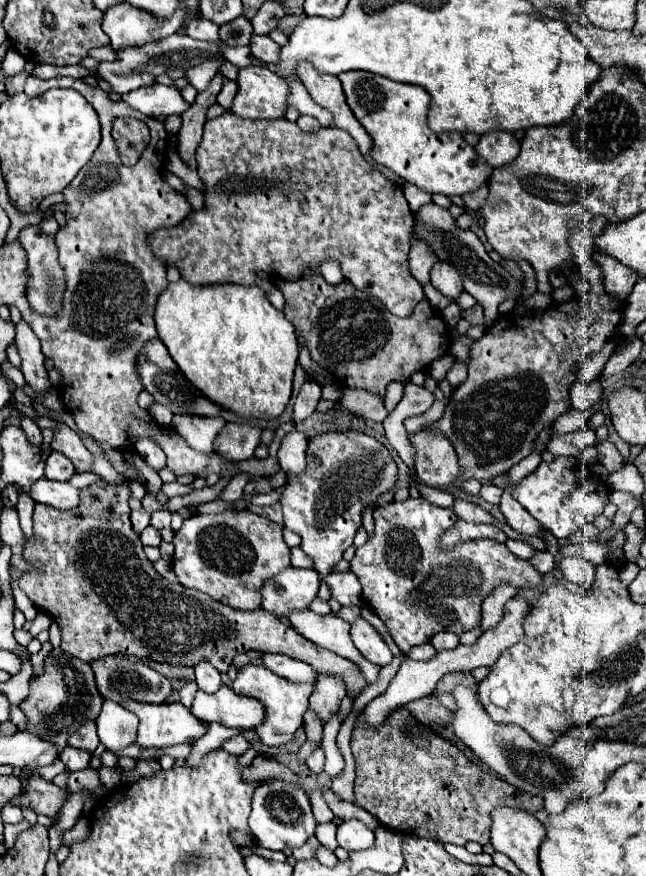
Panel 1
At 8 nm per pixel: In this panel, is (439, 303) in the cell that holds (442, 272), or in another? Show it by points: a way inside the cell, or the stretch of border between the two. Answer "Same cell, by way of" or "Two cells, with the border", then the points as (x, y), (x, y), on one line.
Two cells, with the border (430, 282), (433, 284), (433, 287), (436, 287), (443, 295), (450, 297), (451, 301)

